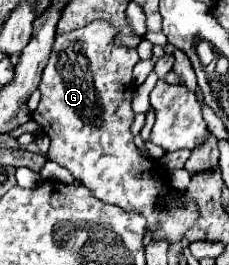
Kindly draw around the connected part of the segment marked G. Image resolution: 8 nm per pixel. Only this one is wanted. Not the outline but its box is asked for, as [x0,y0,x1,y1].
[32,20,200,244]

